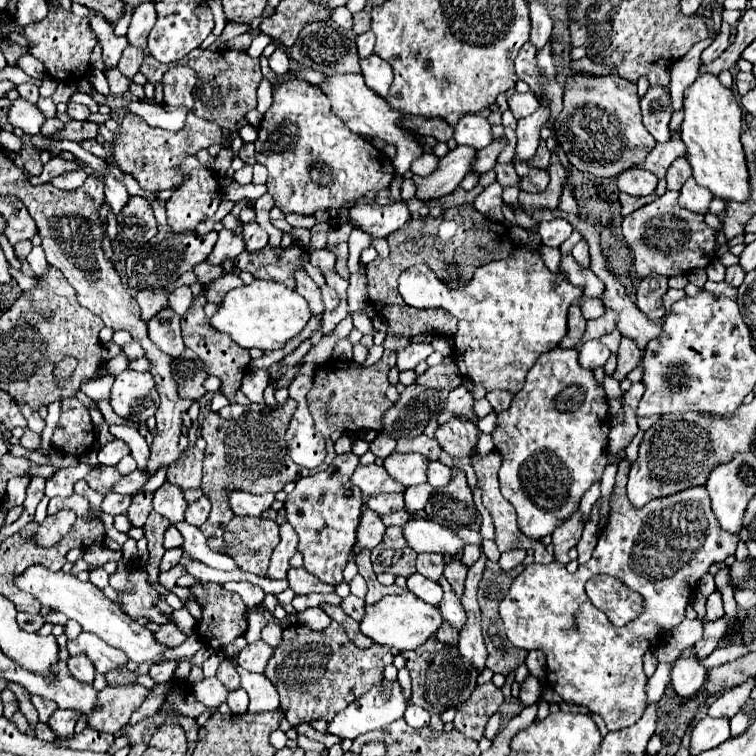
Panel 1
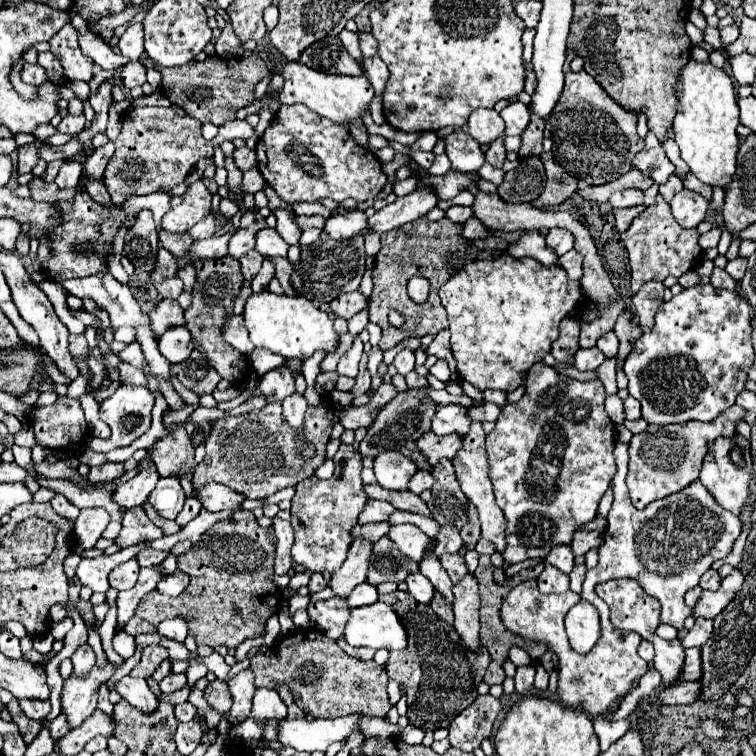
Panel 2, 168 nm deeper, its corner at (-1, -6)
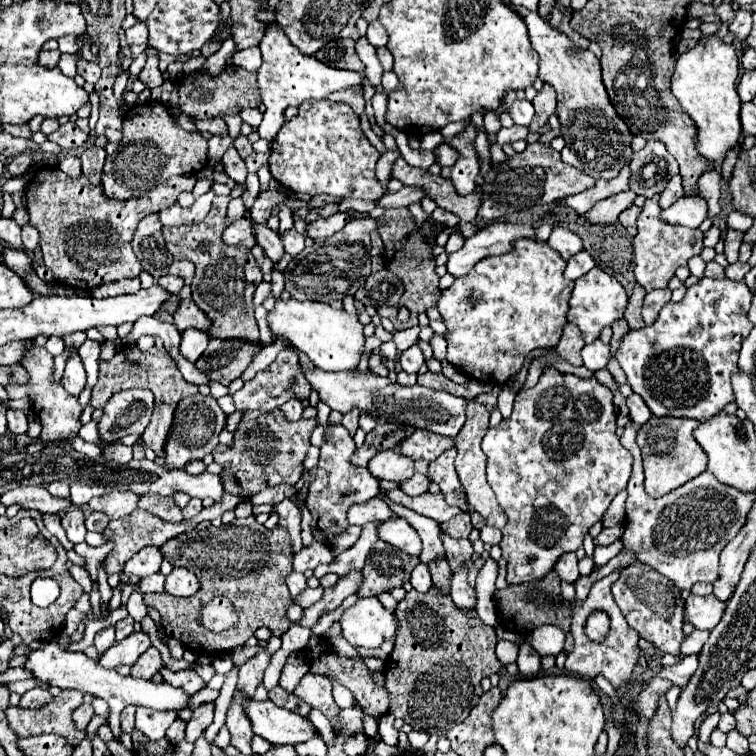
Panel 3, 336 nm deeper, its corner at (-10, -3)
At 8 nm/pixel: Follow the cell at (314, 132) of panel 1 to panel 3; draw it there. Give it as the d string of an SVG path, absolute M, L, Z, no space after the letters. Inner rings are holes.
M308 100L300 104L298 116L284 122L272 140L270 172L290 192L328 194L338 200L362 198L378 200L384 194L376 180L376 162L380 152L368 142L360 130L358 116L344 102Z

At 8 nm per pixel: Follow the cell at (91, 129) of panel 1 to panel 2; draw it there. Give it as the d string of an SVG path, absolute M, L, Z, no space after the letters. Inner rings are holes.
M35 141L31 145L25 145L25 147L19 147L17 149L17 173L23 175L23 173L29 173L37 161L39 161L39 149L41 149L41 141Z

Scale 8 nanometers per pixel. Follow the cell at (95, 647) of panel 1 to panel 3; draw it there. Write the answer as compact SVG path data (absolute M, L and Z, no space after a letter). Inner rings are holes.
M150 708L136 710L136 728L148 736L148 740L164 738L168 726L176 720L176 712L156 712Z

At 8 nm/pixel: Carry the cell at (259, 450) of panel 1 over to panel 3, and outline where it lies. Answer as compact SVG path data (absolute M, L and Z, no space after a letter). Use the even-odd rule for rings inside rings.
M280 410L244 412L238 430L234 432L233 446L225 447L219 444L212 452L214 462L224 468L220 474L224 490L236 496L254 496L266 486L296 484L304 474L302 462L306 450L310 448L310 434L316 426L316 420L288 422Z

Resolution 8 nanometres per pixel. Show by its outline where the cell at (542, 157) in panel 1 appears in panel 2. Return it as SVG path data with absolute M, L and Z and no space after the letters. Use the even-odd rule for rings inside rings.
M531 115L531 123L521 133L519 159L525 159L529 155L541 155L543 153L543 129L545 129L543 119Z

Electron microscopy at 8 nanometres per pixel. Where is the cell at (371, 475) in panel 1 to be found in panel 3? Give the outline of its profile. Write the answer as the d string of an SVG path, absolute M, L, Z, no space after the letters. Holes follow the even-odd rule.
M400 488L396 490L388 490L386 492L390 500L398 502L398 504L404 504L406 508L426 516L426 518L432 518L436 520L438 524L458 516L462 510L456 508L456 506L450 506L446 500L444 500L444 494L430 494L430 492L424 492L422 496L416 496L416 498L410 498L406 496L404 492L400 492Z

